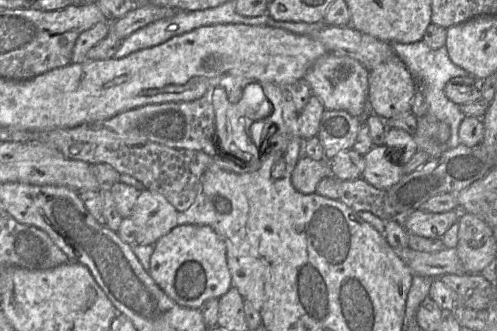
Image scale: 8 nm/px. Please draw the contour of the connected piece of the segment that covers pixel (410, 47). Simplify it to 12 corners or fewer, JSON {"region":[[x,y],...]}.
{"region":[[389,44],[427,103],[412,135],[430,158],[460,144],[465,115],[446,97],[470,74],[445,46]]}

